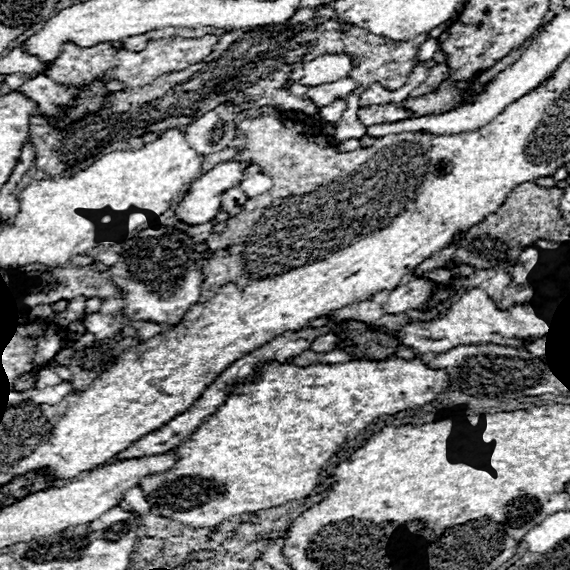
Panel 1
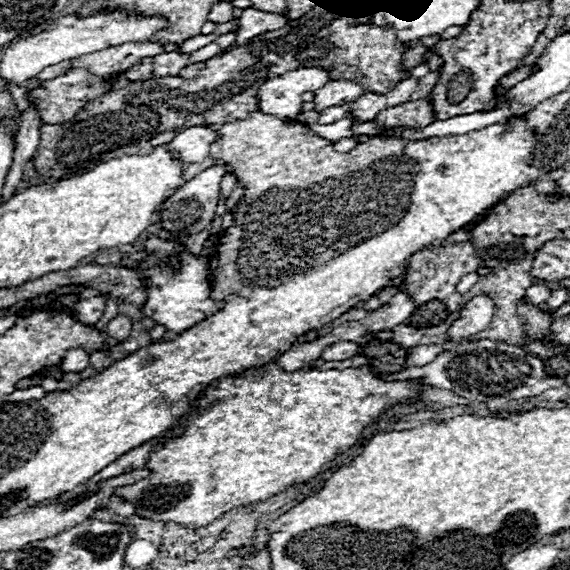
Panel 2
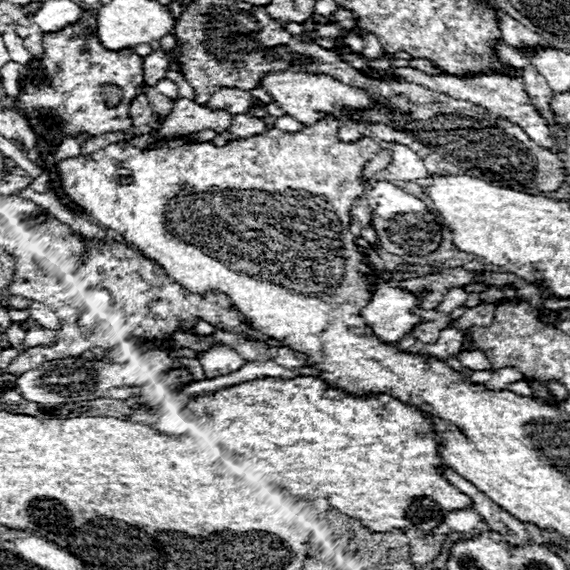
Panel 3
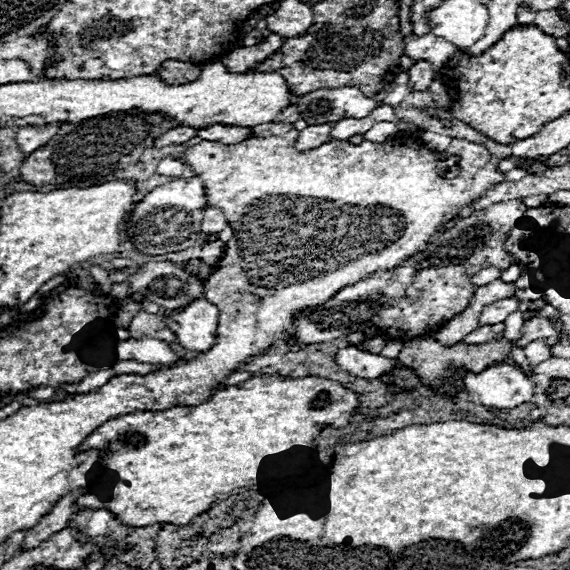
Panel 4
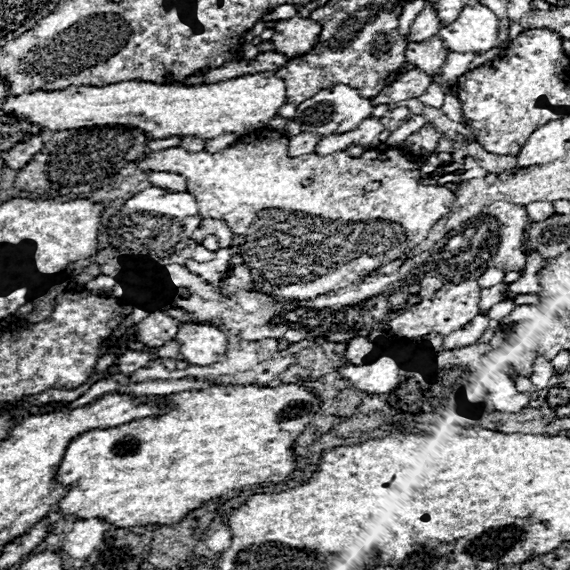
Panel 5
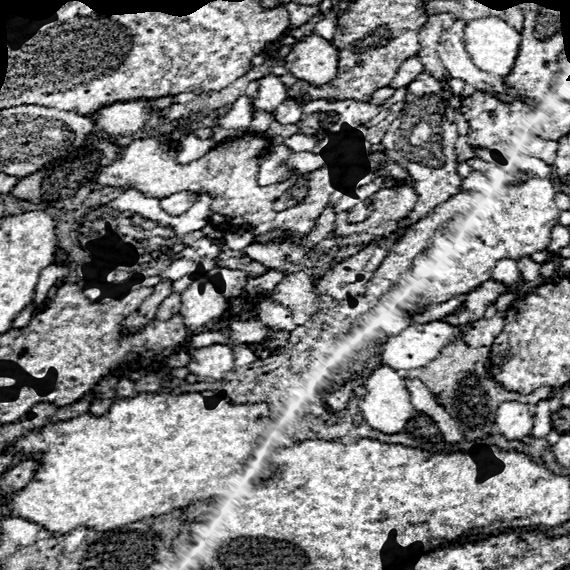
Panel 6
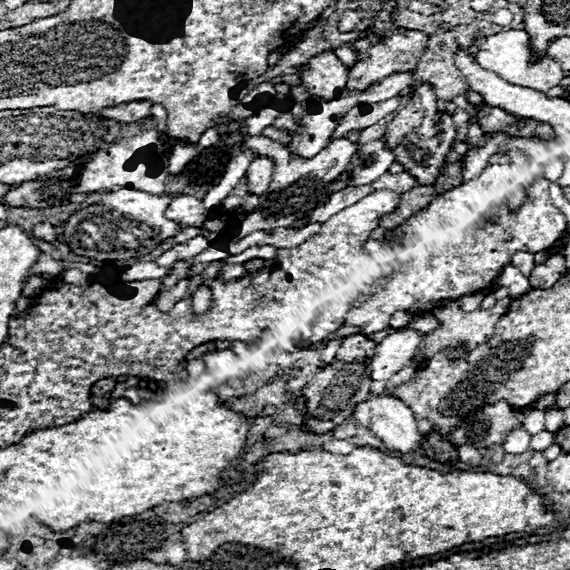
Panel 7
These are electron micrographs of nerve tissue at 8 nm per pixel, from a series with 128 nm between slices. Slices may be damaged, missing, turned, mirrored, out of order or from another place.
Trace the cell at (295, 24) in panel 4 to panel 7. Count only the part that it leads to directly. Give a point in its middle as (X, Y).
(325, 77)

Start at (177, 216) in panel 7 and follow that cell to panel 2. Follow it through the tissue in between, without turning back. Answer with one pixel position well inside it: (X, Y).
(191, 146)

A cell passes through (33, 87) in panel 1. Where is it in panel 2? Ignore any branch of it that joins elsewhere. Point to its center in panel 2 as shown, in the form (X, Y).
(58, 101)

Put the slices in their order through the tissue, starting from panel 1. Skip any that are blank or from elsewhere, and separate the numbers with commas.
1, 2, 3, 4, 5, 6, 7

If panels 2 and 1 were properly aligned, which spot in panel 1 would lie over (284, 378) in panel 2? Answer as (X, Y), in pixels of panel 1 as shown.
(281, 377)

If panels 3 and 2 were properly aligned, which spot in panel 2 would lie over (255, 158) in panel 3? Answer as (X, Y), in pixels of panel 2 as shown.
(316, 157)

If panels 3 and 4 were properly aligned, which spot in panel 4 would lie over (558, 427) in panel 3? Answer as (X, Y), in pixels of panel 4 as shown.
(7, 425)

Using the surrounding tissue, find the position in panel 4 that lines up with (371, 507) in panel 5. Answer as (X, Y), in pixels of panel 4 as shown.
(373, 502)

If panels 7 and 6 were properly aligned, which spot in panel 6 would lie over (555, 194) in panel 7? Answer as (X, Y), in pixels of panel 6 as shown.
(554, 192)

